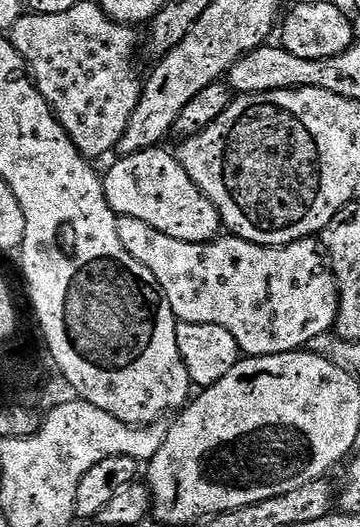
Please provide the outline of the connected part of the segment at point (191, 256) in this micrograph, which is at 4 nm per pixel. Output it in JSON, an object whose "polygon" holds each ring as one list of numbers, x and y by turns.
{"polygon":[[118,217,116,225,116,241,120,249,126,255,136,258,140,263,145,264,151,270,154,283,159,287,160,293,167,296,167,306,174,319,191,322,193,324,215,324,219,328,227,328,231,336,235,336,238,351,245,356,256,356,258,354,286,354,289,350,300,350,310,345,312,338,325,334,334,329,337,321,337,282,333,278,333,272,327,265,326,255,316,246,312,237,298,239,297,242,288,242,285,246,260,246,254,242,248,242,236,236,217,236,212,240,187,241,175,240,147,224,143,224,134,218]]}

